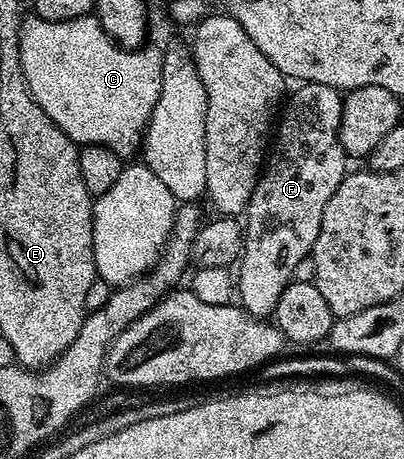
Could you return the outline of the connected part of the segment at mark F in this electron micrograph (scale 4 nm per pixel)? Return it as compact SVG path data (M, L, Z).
M318 82L296 88L280 111L267 165L243 211L243 245L235 270L235 294L242 310L262 320L276 311L279 296L294 281L297 265L312 255L323 224L323 208L327 208L327 200L347 173L347 155L340 136L342 91Z

